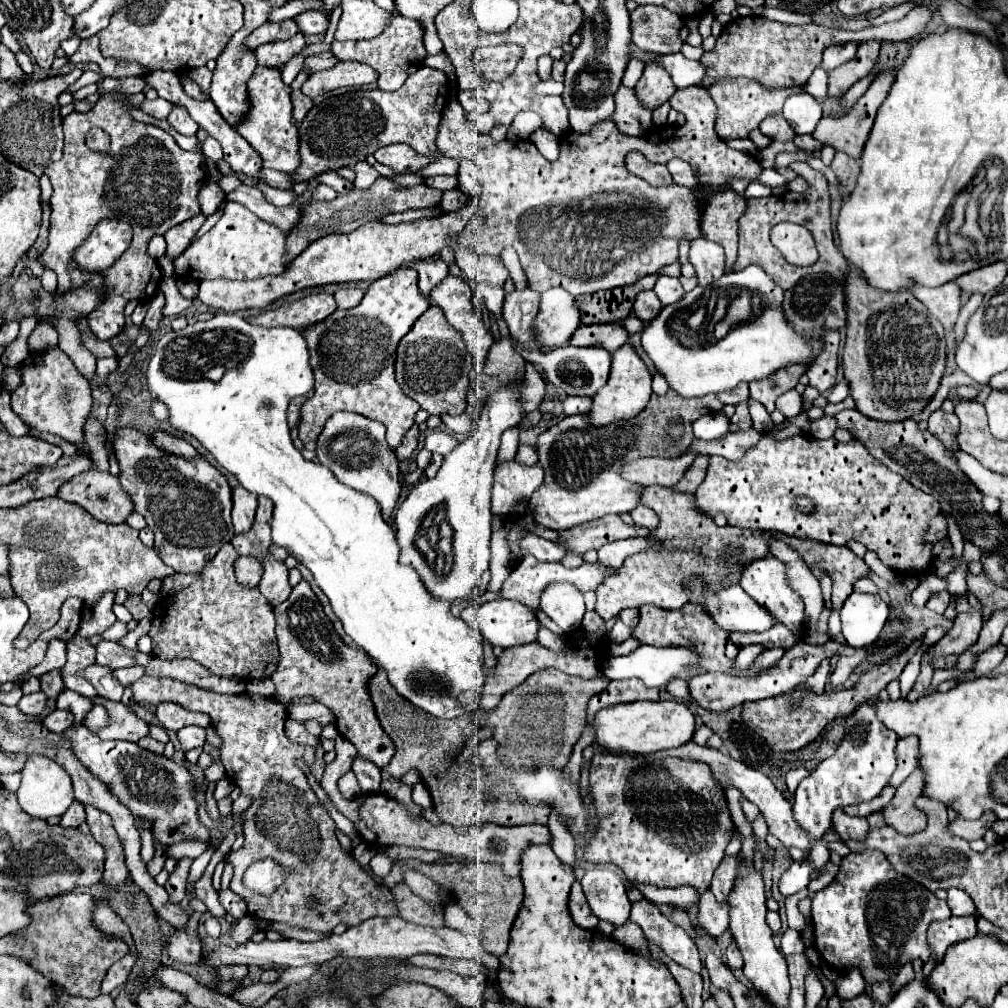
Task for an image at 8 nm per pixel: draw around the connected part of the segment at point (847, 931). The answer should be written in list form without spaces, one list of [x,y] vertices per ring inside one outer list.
[[[865,850],[865,852],[851,852],[843,858],[841,868],[835,876],[835,882],[831,882],[827,888],[819,890],[813,898],[813,910],[811,920],[815,926],[815,950],[821,954],[823,962],[835,966],[839,972],[849,970],[851,966],[861,968],[865,980],[871,984],[875,980],[893,980],[899,968],[905,962],[921,958],[923,962],[929,960],[931,952],[927,948],[927,926],[933,920],[945,920],[951,916],[951,910],[947,902],[939,900],[931,890],[923,888],[921,884],[913,882],[911,878],[897,874],[893,866],[887,862],[885,854],[877,850]]]

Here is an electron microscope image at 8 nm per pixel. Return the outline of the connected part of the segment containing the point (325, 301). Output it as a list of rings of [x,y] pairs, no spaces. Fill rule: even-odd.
[[[319,292],[305,296],[303,300],[285,304],[279,310],[267,310],[263,314],[257,314],[249,318],[249,322],[259,326],[293,326],[297,330],[307,330],[309,326],[315,326],[331,316],[335,308],[335,298],[327,292]]]

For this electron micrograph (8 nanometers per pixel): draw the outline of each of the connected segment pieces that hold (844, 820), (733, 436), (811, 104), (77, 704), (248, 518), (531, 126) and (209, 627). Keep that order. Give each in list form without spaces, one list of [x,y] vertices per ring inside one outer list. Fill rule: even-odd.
[[[841,808],[835,810],[835,814],[831,816],[831,826],[841,834],[843,840],[863,840],[869,830],[869,824],[865,818],[847,816]]]
[[[739,430],[739,432],[729,432],[723,438],[717,438],[713,442],[703,442],[703,440],[693,440],[689,450],[697,450],[701,454],[717,454],[723,458],[731,458],[731,460],[739,460],[751,446],[755,446],[755,442],[759,442],[763,434],[757,430]]]
[[[795,94],[783,106],[783,118],[795,134],[809,134],[821,120],[821,104],[811,94]]]
[[[63,690],[59,696],[57,696],[57,708],[65,708],[65,710],[71,710],[75,714],[75,726],[79,726],[83,722],[83,716],[91,710],[93,702],[73,690]]]
[[[243,486],[233,488],[233,528],[235,534],[245,534],[251,528],[251,522],[255,522],[255,510],[257,510],[257,496],[243,490]]]
[[[519,112],[509,124],[507,140],[525,140],[537,128],[541,128],[541,118],[535,112]]]
[[[231,544],[221,546],[219,554],[207,562],[207,566],[201,572],[201,580],[197,580],[195,584],[191,584],[189,588],[181,590],[179,594],[171,594],[171,596],[163,596],[161,602],[157,602],[155,612],[153,612],[153,622],[151,622],[151,630],[149,630],[149,638],[153,640],[153,654],[161,660],[175,660],[175,658],[191,658],[195,662],[199,662],[201,666],[205,666],[211,674],[215,676],[229,676],[229,678],[243,678],[243,680],[261,680],[267,678],[275,672],[277,662],[279,662],[279,650],[277,650],[277,640],[275,640],[275,614],[273,614],[273,606],[267,602],[267,598],[263,598],[263,594],[259,594],[259,590],[249,590],[245,586],[239,586],[239,582],[235,582],[235,574],[233,574],[233,562],[239,554],[235,552],[235,548]]]

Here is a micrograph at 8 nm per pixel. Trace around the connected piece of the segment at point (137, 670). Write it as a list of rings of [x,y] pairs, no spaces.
[[[135,666],[135,668],[123,668],[123,670],[115,670],[113,674],[115,674],[115,678],[117,678],[123,686],[129,686],[129,684],[137,682],[137,680],[143,676],[143,668],[141,668],[141,666]]]

